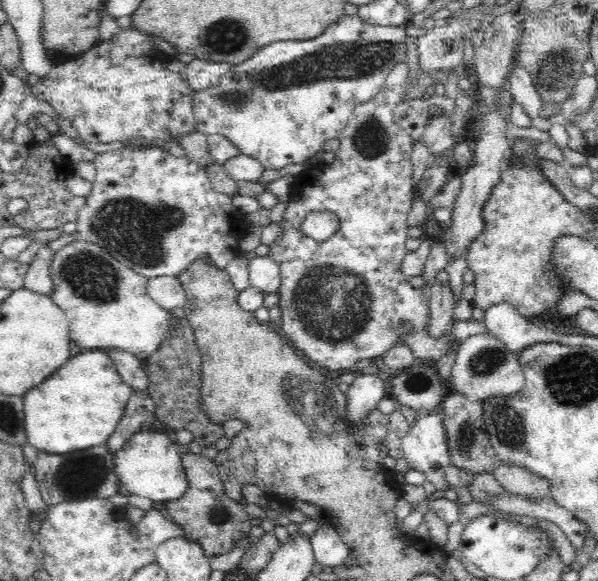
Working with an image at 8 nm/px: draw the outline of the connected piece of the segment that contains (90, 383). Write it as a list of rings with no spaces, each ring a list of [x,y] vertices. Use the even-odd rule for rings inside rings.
[[[81,350],[57,374],[36,384],[23,397],[27,442],[38,451],[65,455],[99,446],[113,434],[124,415],[132,388],[123,382],[112,358],[103,350]]]

